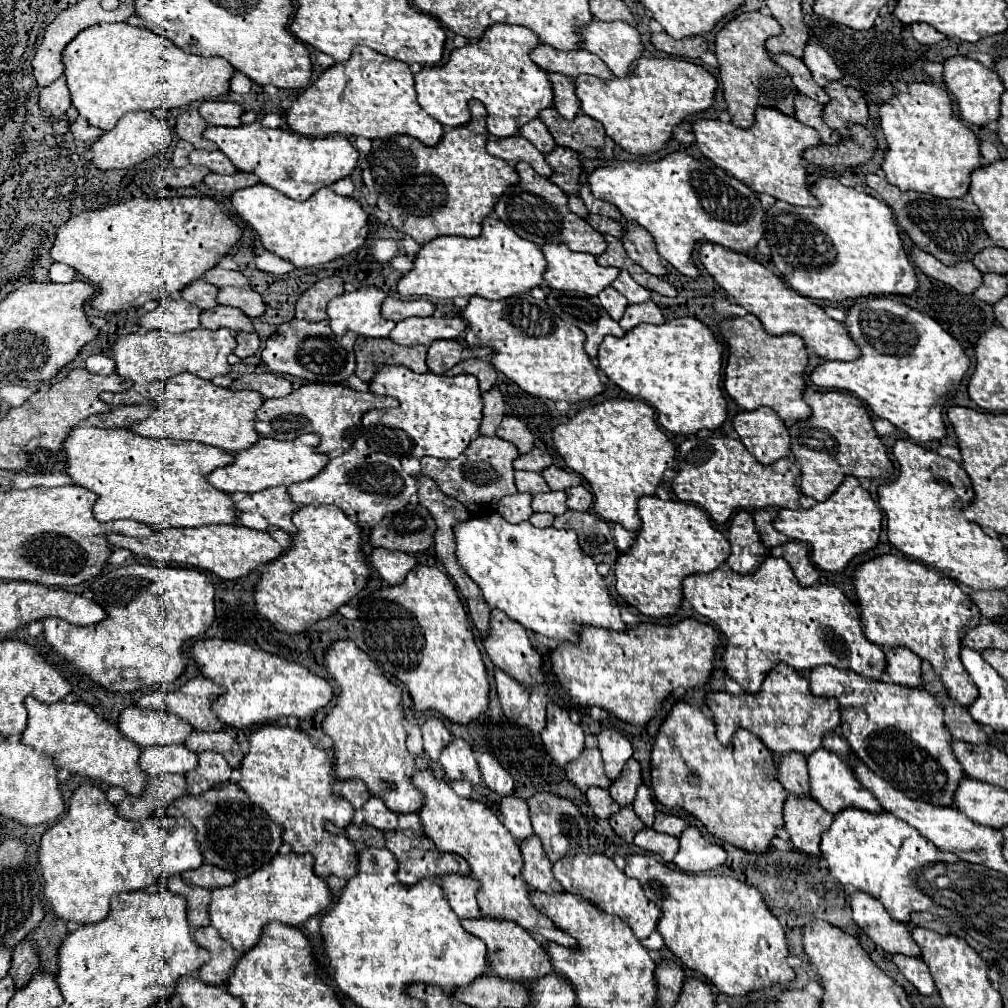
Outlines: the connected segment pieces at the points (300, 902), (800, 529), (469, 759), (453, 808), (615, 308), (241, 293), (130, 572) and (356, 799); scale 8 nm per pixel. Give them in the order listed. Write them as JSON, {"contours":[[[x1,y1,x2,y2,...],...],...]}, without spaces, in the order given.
{"contours":[[[275,855,271,863,253,875,237,879,231,887,219,887,211,893,209,917,211,927,215,927,227,943,231,943,239,953,251,951,259,943,263,927,271,921,281,921,287,925,301,925,309,917,319,915,331,903,331,891,325,879,313,873,311,855]],[[847,477,841,487,823,503,811,509,781,509,773,527,787,535,789,539,803,541,811,547,811,561,823,571,841,573,847,569,849,561,879,543,883,513,871,495,861,487,855,477]],[[455,737,441,753,439,765,443,767,445,775,449,779,461,779,469,781,471,785,477,785,481,781,481,771,477,767,477,761,473,757,473,749,467,741]],[[419,771,413,777,413,783,425,795,425,805,419,813,419,819,423,821,423,833,435,841,435,847,441,853,447,851,461,855,469,863,473,877,481,881,483,887,477,893,477,901,483,917,513,921,519,927,537,933,551,943,577,949,577,941,571,935,557,929,557,925,553,925,553,921,539,913,531,903,531,889,521,877,523,857,519,845,511,837,511,833,507,833,507,827,497,819,497,815,489,811,483,803,459,797,445,779,437,779,431,771]],[[607,287,607,289,603,289,601,293,599,293,599,299,601,299,601,305,603,305,603,309,611,315,611,319,615,319,615,321,619,321,621,317,623,317,623,313,625,313,625,309,627,309,627,299,619,293,619,291,615,291,613,287]],[[223,287,217,295,219,303,231,305,241,309,247,317,261,317,265,313,265,303,261,295,253,289,239,289,239,287]],[[131,563,127,567,109,567,93,579,93,599,107,611,107,619,91,627,77,627,61,619,43,619,45,639,57,653,109,691,143,691,157,685,175,683,187,667,187,647,205,635,215,619,215,587,211,577,197,569,157,567]],[[359,779,343,781,339,795,343,795,355,809,361,809,363,803,371,797,371,793,367,793,367,787,365,787,363,781,359,781]]]}

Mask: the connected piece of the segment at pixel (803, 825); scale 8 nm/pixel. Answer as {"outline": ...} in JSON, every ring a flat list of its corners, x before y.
{"outline":[[787,795,785,801,785,829,791,835,791,843,795,849,807,855,819,855,821,833,831,827,833,815,827,813,817,801,809,797,793,797]]}

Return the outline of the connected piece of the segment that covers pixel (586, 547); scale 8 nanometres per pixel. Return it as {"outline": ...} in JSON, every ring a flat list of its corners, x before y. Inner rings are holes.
{"outline":[[565,511,555,517,555,529,573,529,579,535,579,545,587,555,601,555,615,549,615,539,611,537,611,529,607,521,599,519,591,513]]}

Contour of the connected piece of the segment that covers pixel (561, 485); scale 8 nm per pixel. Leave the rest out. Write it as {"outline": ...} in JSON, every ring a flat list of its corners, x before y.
{"outline":[[547,467,543,473,541,473,549,485,551,491,565,491,569,487,577,487,581,485,581,477,573,471,567,471,567,469,561,469,561,467]]}

